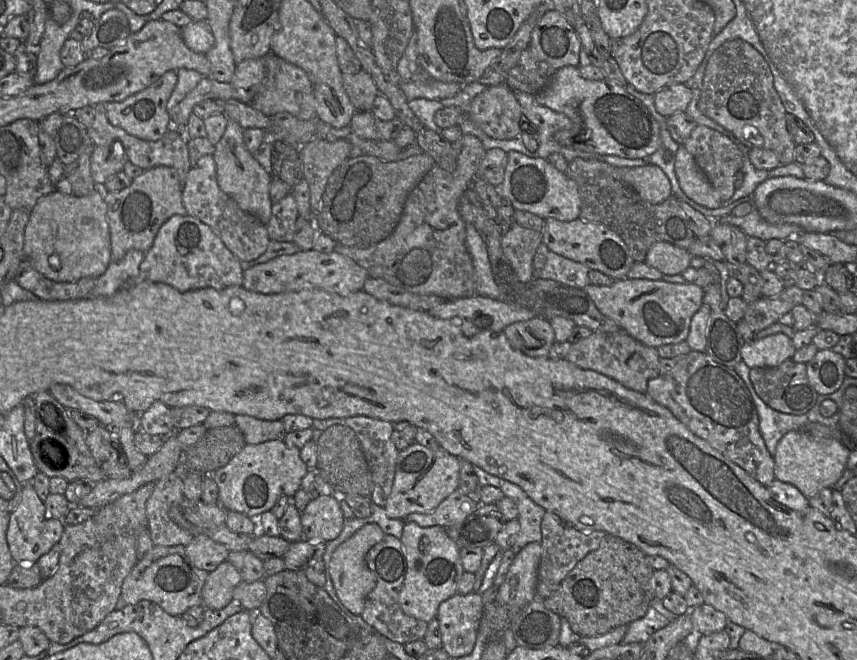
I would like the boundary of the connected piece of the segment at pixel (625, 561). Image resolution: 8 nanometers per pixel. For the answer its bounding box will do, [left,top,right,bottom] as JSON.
[543,534,656,637]

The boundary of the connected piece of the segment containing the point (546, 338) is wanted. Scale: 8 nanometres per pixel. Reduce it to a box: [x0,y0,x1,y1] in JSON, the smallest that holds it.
[503,316,555,357]

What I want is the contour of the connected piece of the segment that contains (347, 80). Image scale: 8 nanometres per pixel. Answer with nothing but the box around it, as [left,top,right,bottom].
[342,69,377,111]

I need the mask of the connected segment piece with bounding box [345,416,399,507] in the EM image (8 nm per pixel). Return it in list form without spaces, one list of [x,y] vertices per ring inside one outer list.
[[[367,416],[345,418],[345,425],[356,433],[374,482],[371,502],[384,507],[392,491],[399,451],[391,440],[393,424]]]

